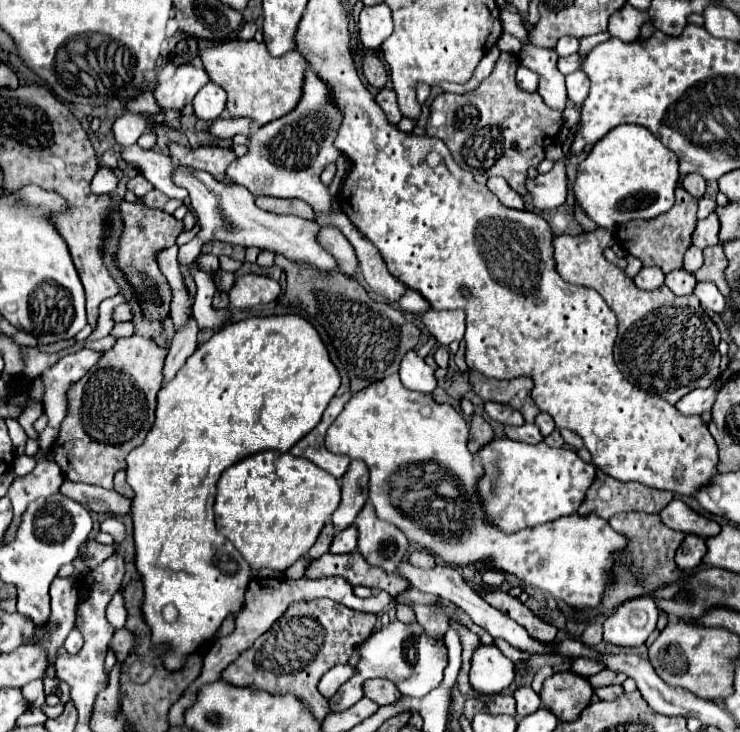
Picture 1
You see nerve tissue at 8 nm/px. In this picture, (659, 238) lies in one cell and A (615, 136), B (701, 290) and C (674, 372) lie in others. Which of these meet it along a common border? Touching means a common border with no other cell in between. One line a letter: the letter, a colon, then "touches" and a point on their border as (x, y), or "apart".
A: touches (654, 217)
B: apart
C: touches (615, 235)

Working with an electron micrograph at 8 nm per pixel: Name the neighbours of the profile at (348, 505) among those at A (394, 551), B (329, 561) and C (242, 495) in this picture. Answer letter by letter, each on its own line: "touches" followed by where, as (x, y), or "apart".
A: touches (359, 512)
B: apart
C: touches (339, 502)

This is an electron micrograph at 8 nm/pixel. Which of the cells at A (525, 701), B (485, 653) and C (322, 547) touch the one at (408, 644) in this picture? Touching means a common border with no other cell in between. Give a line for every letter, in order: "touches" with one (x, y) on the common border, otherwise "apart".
A: apart
B: apart
C: apart

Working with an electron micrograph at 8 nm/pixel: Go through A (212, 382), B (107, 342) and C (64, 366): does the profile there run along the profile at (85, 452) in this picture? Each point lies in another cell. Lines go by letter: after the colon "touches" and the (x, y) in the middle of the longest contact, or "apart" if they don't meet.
A: touches (149, 430)
B: touches (112, 347)
C: touches (67, 398)

